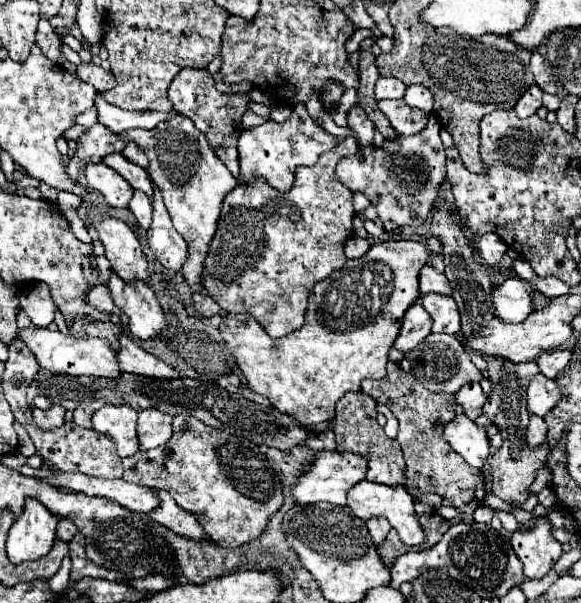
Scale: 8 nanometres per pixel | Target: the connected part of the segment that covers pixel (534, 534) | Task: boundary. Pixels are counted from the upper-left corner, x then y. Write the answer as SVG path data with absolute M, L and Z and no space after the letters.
M537 518L533 528L513 532L511 546L523 562L525 576L533 580L543 578L563 554L561 544L551 536L551 524L547 518Z

